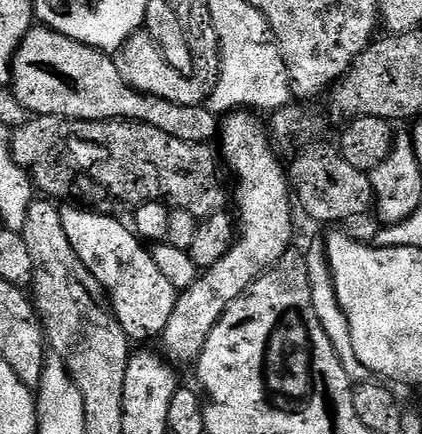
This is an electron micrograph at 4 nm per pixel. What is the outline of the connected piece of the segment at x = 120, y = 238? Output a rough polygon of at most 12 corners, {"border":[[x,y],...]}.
{"border":[[60,208],[128,340],[158,340],[176,290],[121,220]]}

